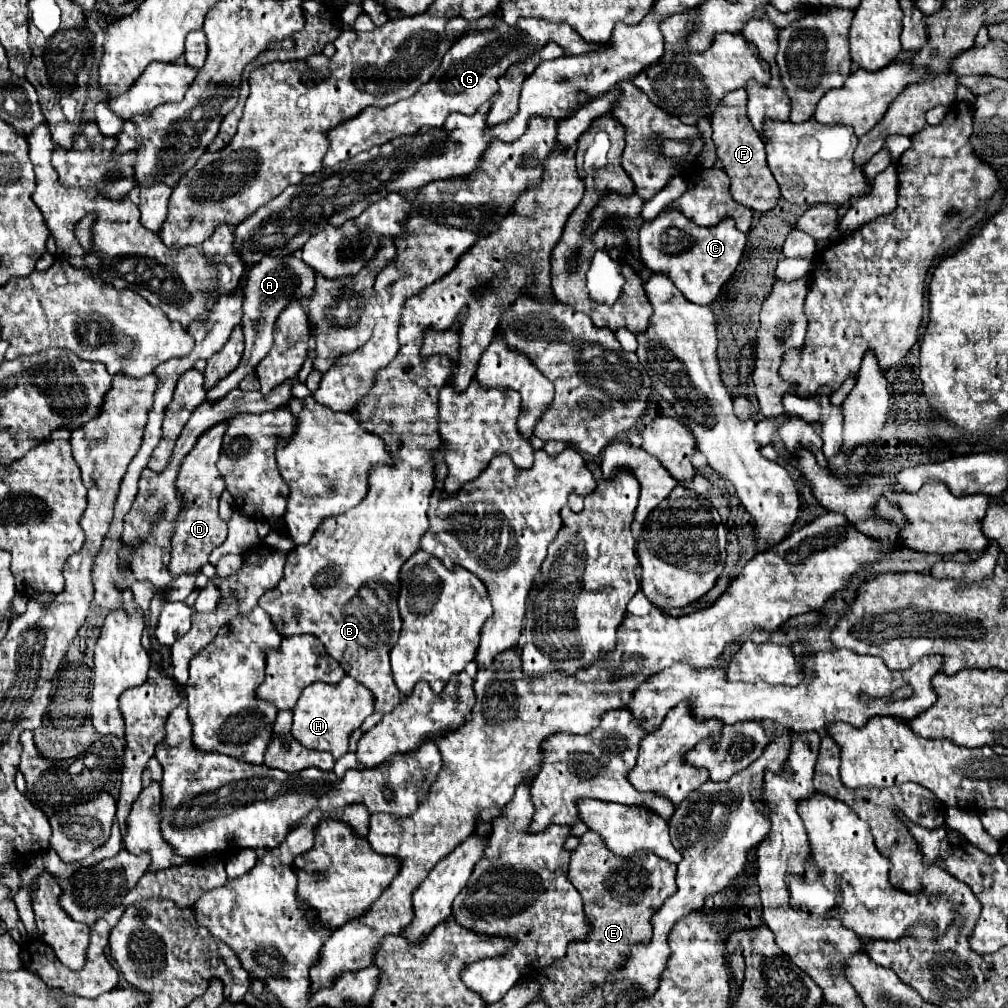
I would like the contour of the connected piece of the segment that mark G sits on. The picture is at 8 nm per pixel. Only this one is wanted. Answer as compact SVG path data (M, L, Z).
M498 18L494 28L486 28L482 32L472 32L462 36L458 44L454 44L446 52L432 80L422 84L422 88L418 88L414 96L386 108L368 106L358 116L332 128L328 136L330 150L326 152L324 168L332 168L334 164L350 156L356 156L358 152L370 150L372 146L380 146L396 136L414 134L424 126L442 126L446 116L452 112L474 114L486 100L494 96L494 92L498 92L496 80L510 68L512 54L518 58L526 52L532 52L534 48L546 46L548 40L560 44L566 54L584 54L584 52L592 52L600 48L600 44L586 42L568 24L554 24L540 18L520 18L518 26L508 26L502 18Z

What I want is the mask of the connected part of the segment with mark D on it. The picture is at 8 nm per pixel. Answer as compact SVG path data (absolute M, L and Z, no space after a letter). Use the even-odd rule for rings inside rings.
M230 420L218 422L212 428L208 428L192 448L192 452L184 458L178 474L178 488L182 488L184 504L178 514L178 524L174 532L174 548L170 558L170 572L174 576L180 576L182 572L194 572L194 568L200 568L208 562L210 552L220 546L226 540L226 522L218 518L218 498L224 490L222 476L216 468L220 448L222 448L222 436L228 428Z

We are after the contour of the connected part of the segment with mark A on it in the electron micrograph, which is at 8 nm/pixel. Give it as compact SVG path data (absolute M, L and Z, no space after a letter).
M286 254L286 256L262 256L260 262L248 266L242 292L244 292L244 302L242 302L242 328L246 336L246 348L244 356L234 372L230 372L226 378L222 378L210 392L208 400L220 400L224 398L230 390L238 388L238 382L256 370L258 362L268 354L272 342L274 342L274 324L276 318L282 314L282 308L290 304L292 300L308 300L314 294L314 276L316 272L298 256L298 254Z

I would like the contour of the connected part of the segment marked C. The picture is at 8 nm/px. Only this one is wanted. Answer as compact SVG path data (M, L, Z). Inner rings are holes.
M662 210L654 220L640 228L640 260L650 272L666 274L674 286L694 304L710 306L716 302L722 284L734 274L746 248L746 234L734 226L732 218L724 218L716 226L698 226L684 212Z

